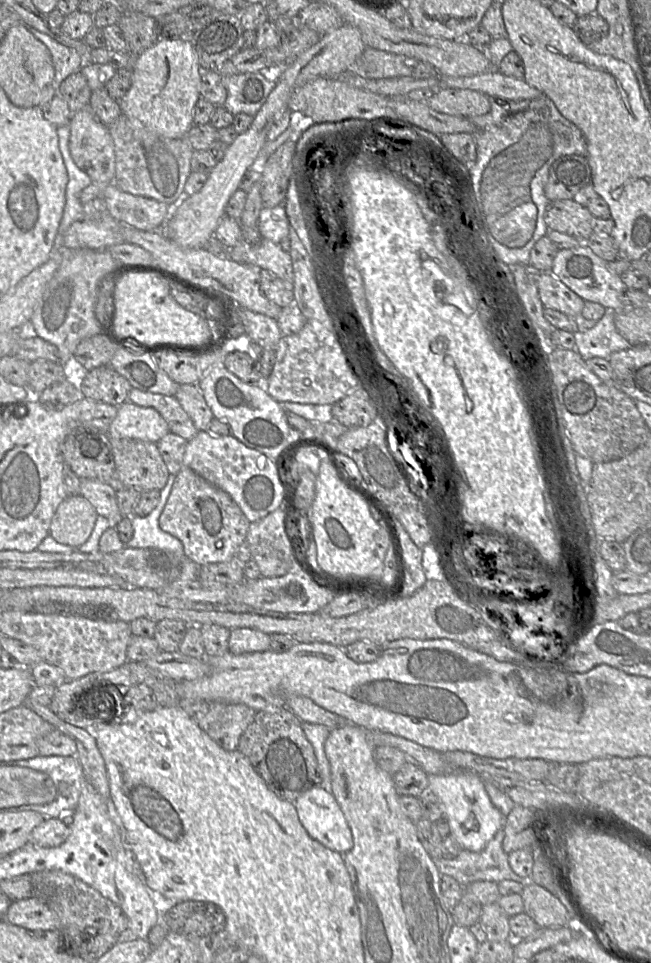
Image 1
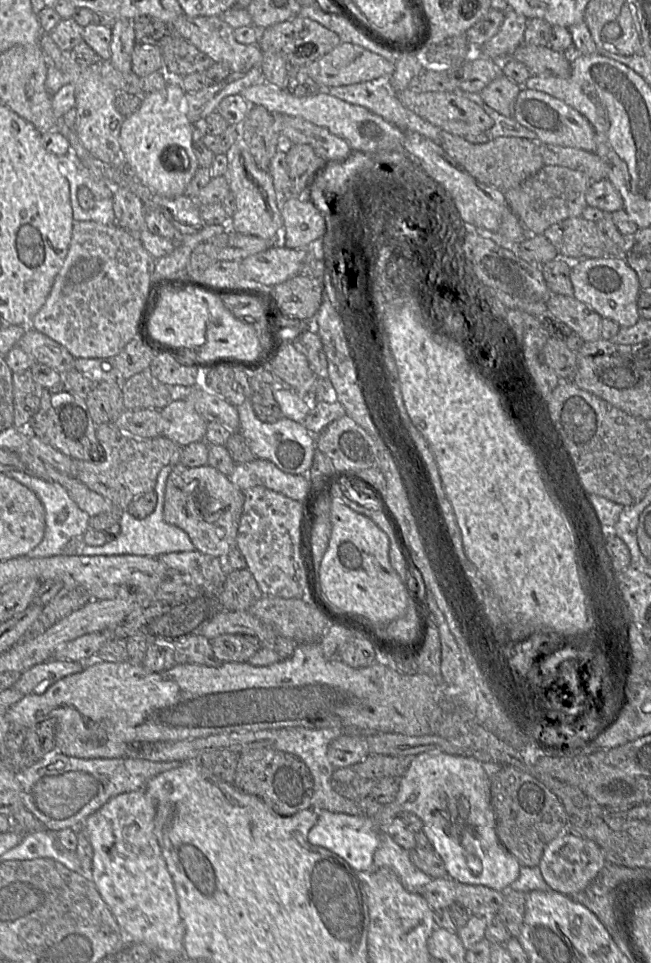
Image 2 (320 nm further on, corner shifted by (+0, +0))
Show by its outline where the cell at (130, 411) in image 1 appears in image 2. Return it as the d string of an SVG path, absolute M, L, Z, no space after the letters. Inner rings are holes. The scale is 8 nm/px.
M172 400L160 410L164 419L164 436L181 446L204 440L207 421L186 400Z

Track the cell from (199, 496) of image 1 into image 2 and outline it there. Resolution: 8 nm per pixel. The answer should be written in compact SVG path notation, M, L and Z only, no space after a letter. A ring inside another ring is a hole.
M178 463L166 481L163 520L186 532L197 551L226 558L236 547L244 501L244 492L212 466L186 467Z

